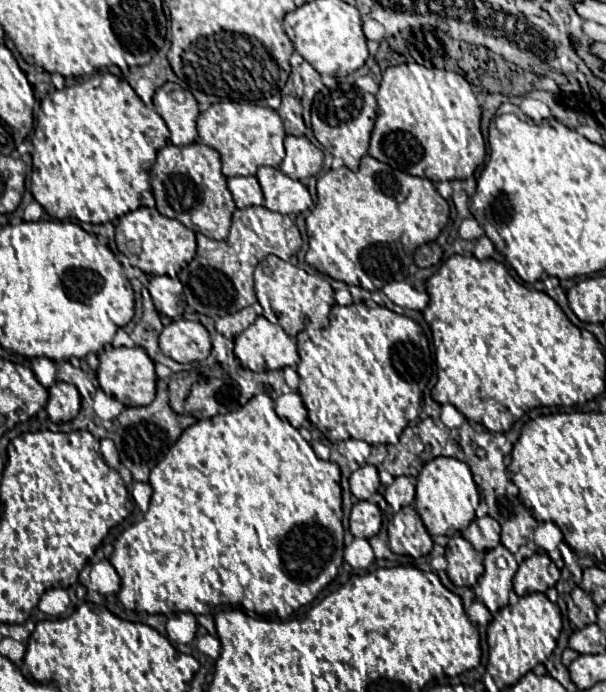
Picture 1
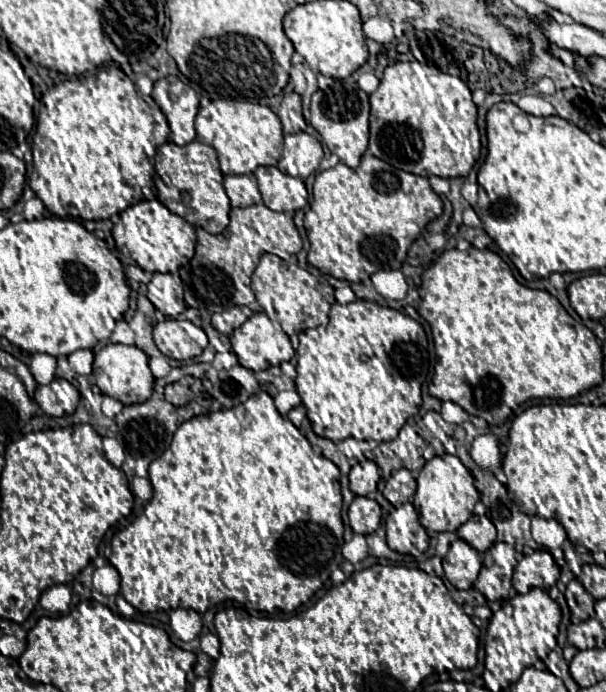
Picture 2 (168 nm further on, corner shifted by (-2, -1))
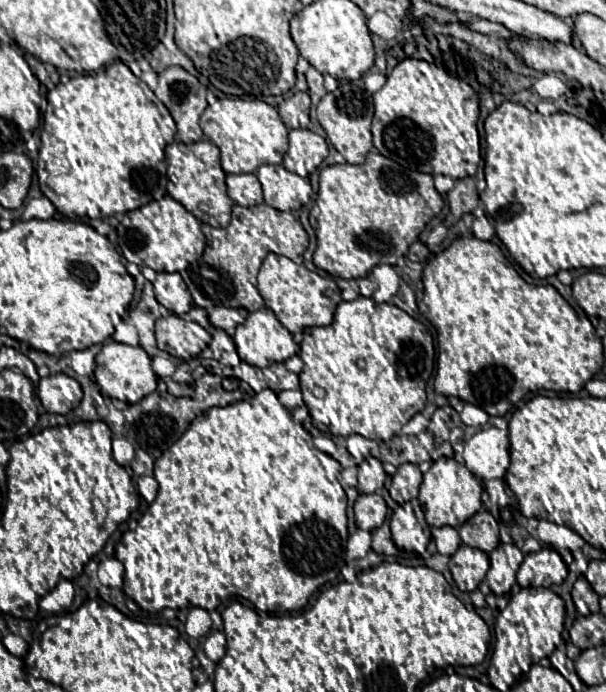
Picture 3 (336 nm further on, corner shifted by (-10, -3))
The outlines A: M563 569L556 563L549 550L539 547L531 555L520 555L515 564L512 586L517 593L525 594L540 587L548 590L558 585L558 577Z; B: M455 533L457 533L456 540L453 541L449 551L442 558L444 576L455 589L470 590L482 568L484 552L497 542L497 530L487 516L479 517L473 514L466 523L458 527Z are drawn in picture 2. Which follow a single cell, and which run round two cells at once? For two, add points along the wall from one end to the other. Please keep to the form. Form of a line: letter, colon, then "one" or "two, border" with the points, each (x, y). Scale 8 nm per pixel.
A: one
B: two, border (457, 538), (465, 540), (482, 554)

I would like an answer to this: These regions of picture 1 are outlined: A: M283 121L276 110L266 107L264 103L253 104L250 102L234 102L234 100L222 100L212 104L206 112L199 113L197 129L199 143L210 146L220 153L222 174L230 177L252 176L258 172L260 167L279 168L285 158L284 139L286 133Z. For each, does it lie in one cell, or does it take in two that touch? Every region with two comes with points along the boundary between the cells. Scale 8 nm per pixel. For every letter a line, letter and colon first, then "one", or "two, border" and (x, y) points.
A: one

